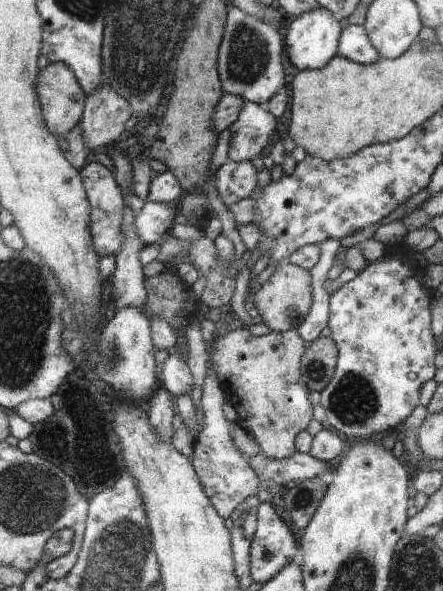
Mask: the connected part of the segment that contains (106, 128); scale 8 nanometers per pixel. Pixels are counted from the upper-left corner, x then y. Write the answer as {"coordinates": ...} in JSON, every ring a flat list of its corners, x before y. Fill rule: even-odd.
{"coordinates":[[105,83,98,93,89,95,86,113,79,125,84,129,86,147,96,151,111,143,118,143,132,117,130,101,122,97,110,83]]}

